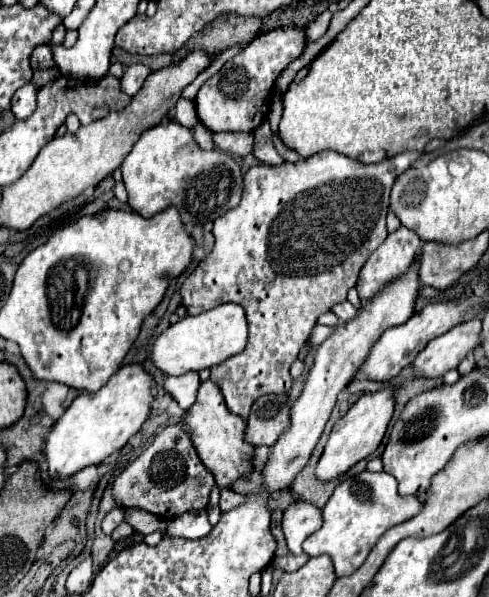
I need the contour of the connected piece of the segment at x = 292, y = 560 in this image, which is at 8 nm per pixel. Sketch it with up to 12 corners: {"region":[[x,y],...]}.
{"region":[[287,554],[275,558],[273,566],[283,568],[285,572],[299,570],[309,554],[299,556]]}

